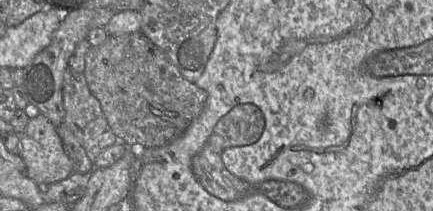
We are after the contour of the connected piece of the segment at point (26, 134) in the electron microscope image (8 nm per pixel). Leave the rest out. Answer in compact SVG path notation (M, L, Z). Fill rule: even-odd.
M42 114L29 119L26 129L19 134L20 157L25 165L25 173L40 187L45 188L53 183L64 180L74 172L57 128Z

